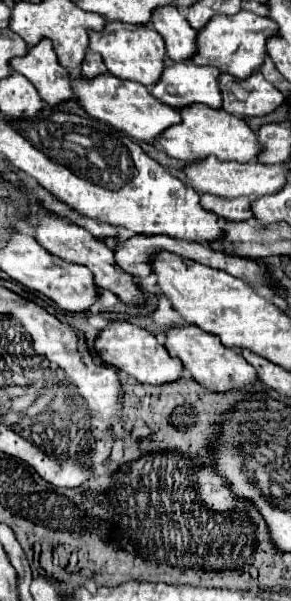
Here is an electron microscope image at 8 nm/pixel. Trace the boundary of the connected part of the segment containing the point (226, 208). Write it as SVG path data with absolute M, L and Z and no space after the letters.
M206 193L206 195L200 197L200 203L202 203L202 207L206 207L206 211L214 211L214 215L226 217L226 219L232 219L232 221L246 221L248 217L252 217L248 197L220 199L216 195Z

